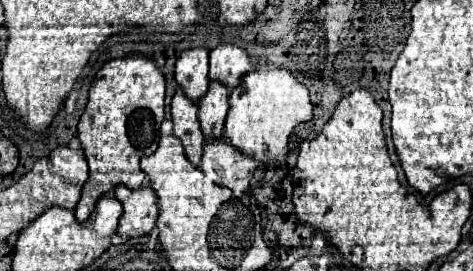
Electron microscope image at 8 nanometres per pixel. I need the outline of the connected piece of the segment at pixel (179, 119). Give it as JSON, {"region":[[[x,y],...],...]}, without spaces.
{"region":[[[179,88],[171,102],[171,120],[173,120],[173,134],[181,140],[187,160],[193,166],[201,164],[203,156],[203,132],[197,120],[197,104],[189,102],[189,98]]]}

